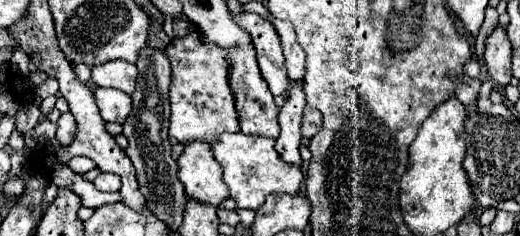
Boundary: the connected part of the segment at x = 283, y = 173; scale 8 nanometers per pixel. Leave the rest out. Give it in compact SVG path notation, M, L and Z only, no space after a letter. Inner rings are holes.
M242 132L234 134L222 134L218 142L210 144L214 158L224 170L224 182L230 188L230 196L236 200L238 208L252 208L258 210L268 194L284 192L294 194L300 190L302 182L302 170L298 166L288 166L280 160L278 152L274 150L272 138L262 136L246 136Z

